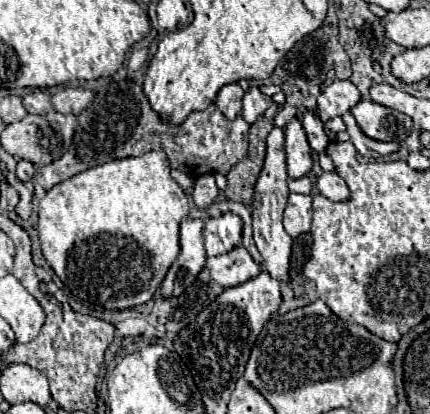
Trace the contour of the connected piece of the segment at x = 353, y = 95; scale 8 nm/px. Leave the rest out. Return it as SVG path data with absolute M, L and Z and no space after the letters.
M333 81L321 92L319 99L317 99L317 115L323 123L327 123L329 119L347 113L359 101L361 101L359 89L351 81Z

